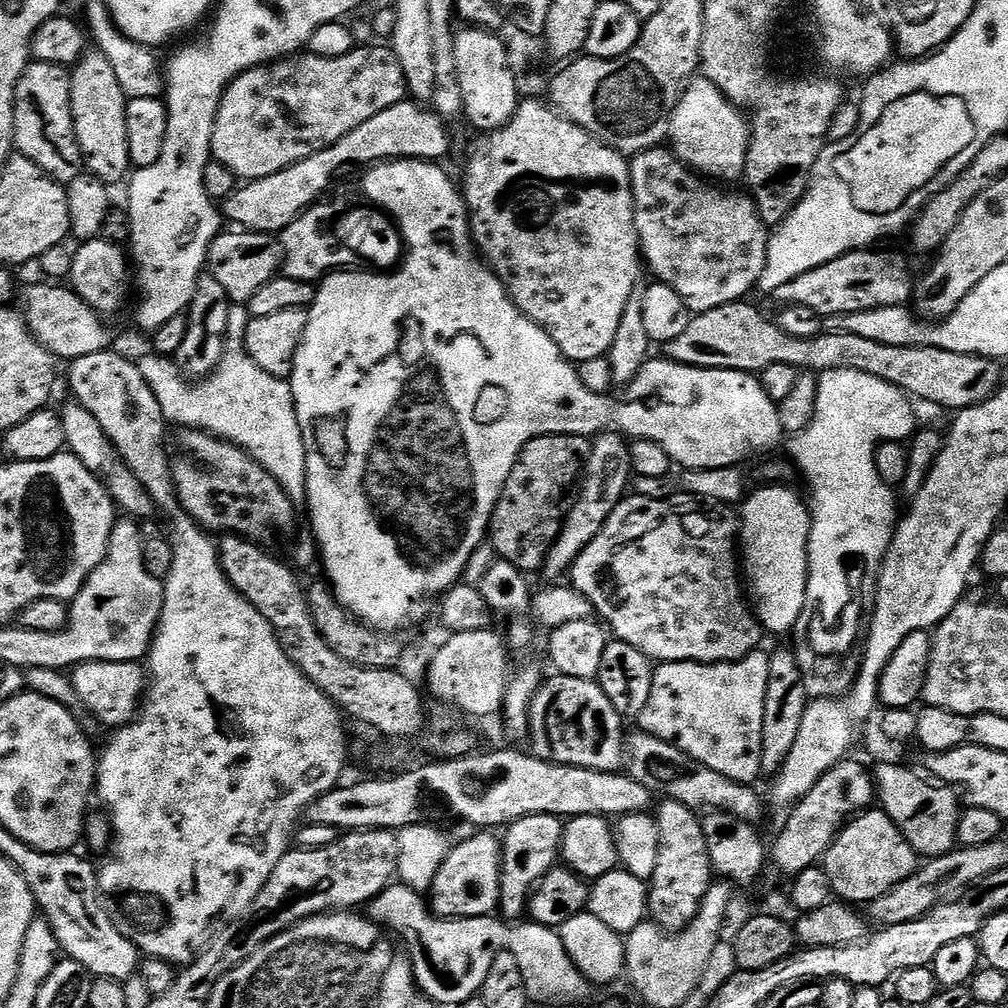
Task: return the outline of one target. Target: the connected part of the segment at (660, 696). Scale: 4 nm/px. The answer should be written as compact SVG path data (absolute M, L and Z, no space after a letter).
M757 650L729 664L657 663L650 698L638 717L639 731L678 746L682 754L690 754L690 758L702 762L702 766L710 766L710 770L718 770L718 774L726 774L726 778L734 782L755 785L756 779L762 776L762 717L766 714L766 686L770 682L768 657L767 651Z

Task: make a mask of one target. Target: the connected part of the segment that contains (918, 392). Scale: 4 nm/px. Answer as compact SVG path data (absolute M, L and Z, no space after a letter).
M737 302L695 313L689 319L686 330L663 345L663 355L676 364L753 374L764 372L766 366L779 364L817 374L849 368L862 374L874 374L874 378L890 382L909 397L924 398L943 410L959 410L986 402L1002 383L1001 365L985 356L950 354L950 350L918 346L886 346L871 338L861 338L858 334L827 330L814 338L794 338L794 334L786 334L775 319L767 320L754 305L748 303Z

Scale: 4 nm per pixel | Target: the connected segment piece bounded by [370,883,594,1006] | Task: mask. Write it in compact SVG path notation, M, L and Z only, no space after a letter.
M402 883L395 885L396 892L385 890L379 892L370 901L371 915L381 929L397 932L404 939L406 955L412 962L413 973L417 977L428 976L426 995L438 1006L444 1004L467 1005L479 993L481 986L486 982L486 973L490 971L490 962L498 958L500 952L514 954L518 966L522 970L522 978L526 982L526 994L533 1005L536 1004L580 1004L594 991L593 985L580 972L578 966L566 952L566 946L555 928L547 928L541 924L531 922L512 922L497 918L495 915L479 916L478 918L450 918L438 916L432 911L429 901L421 893L408 888Z

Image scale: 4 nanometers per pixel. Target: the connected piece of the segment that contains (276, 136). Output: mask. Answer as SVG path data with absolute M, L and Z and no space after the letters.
M357 46L350 54L338 58L322 58L312 52L293 54L283 60L273 60L270 64L259 64L234 77L222 94L218 114L214 122L212 139L212 159L222 162L231 172L235 172L241 181L266 178L286 170L294 162L302 162L323 148L334 146L350 130L358 130L362 122L390 110L408 96L406 74L402 74L402 65L392 52L391 47Z

